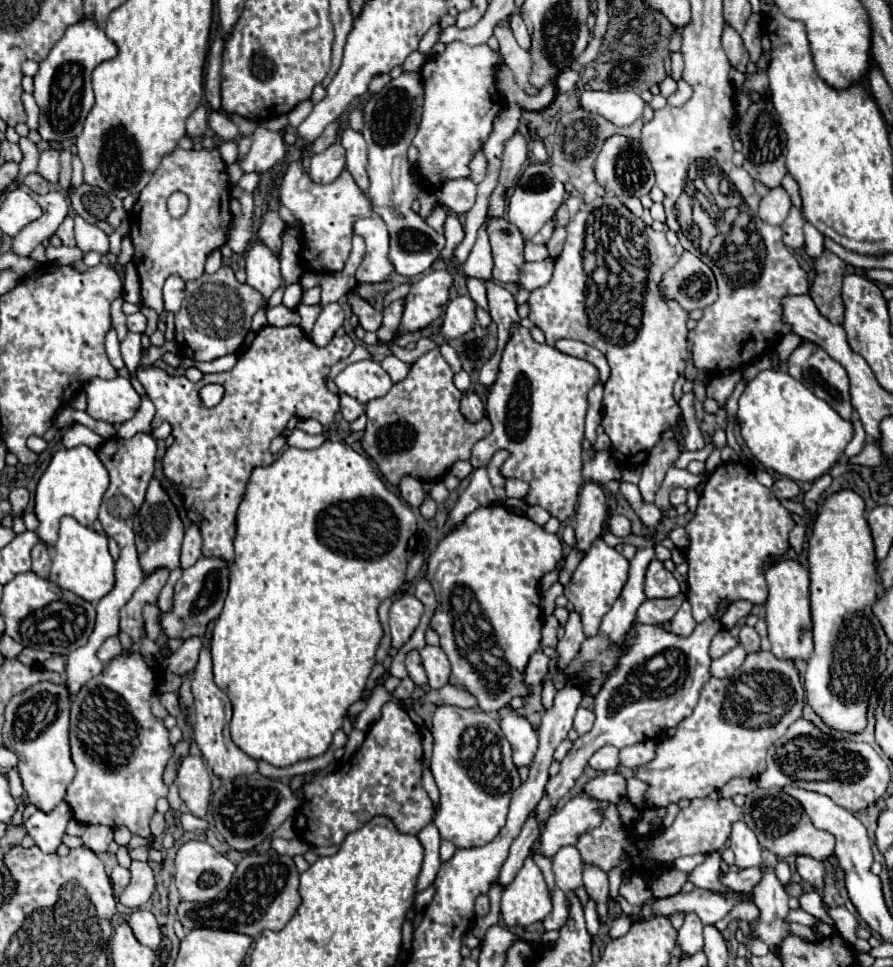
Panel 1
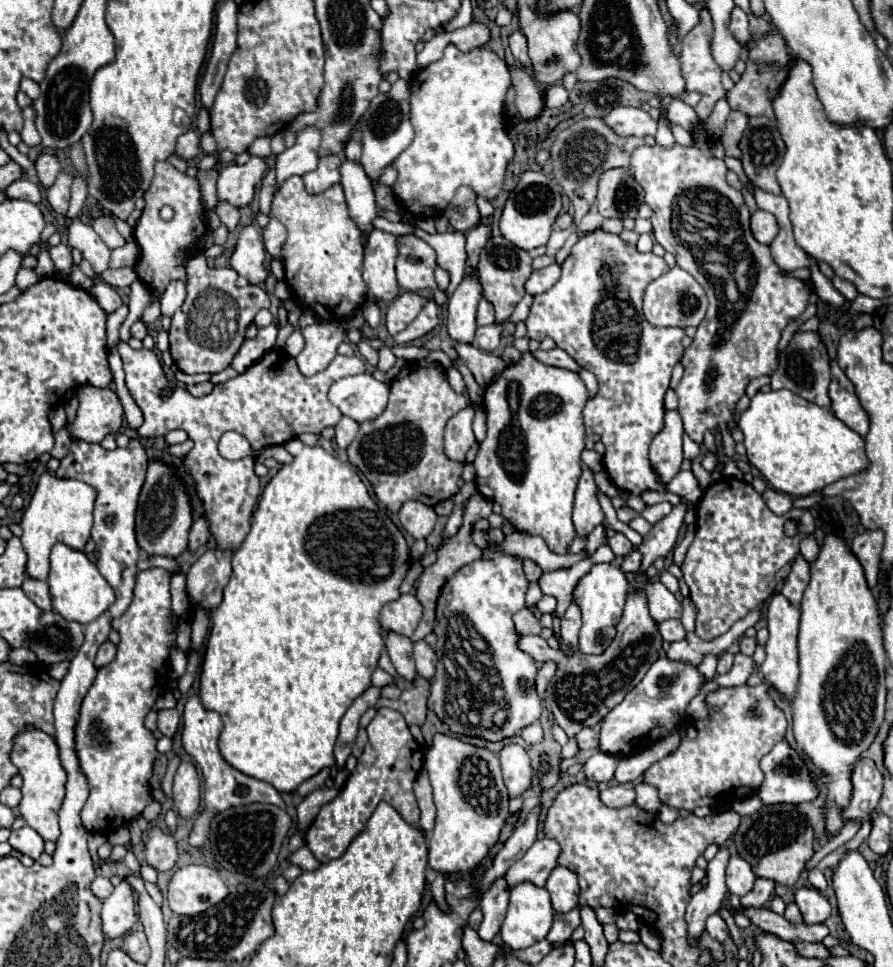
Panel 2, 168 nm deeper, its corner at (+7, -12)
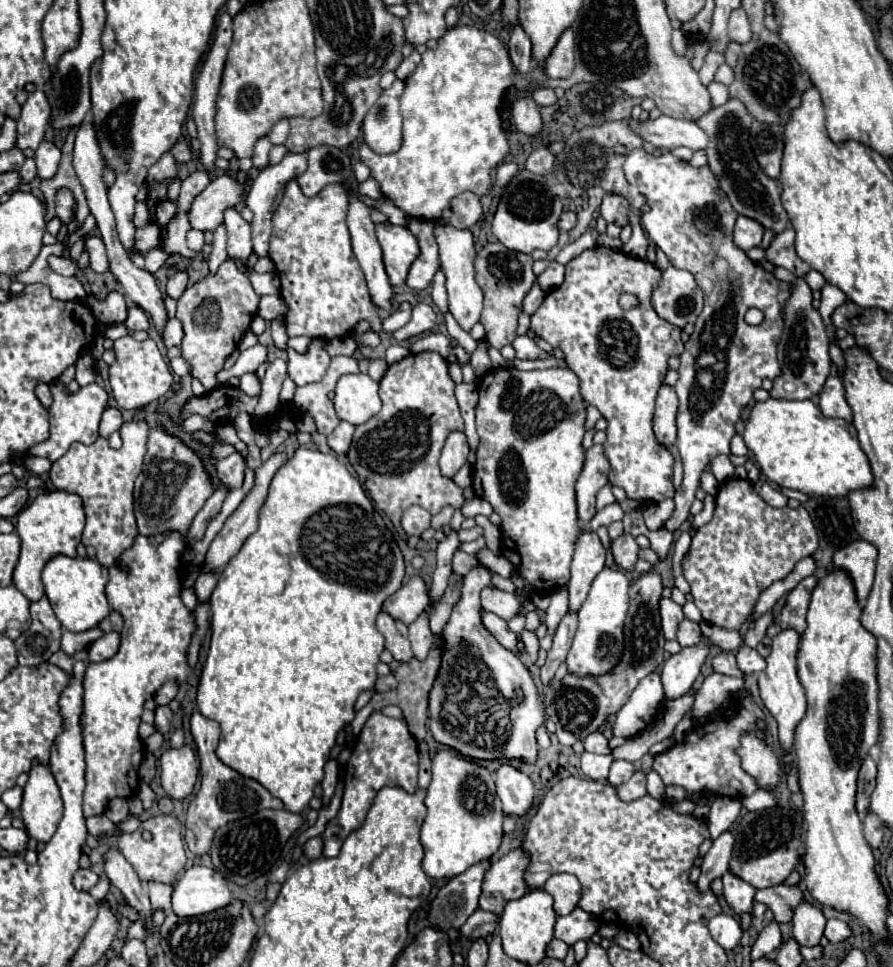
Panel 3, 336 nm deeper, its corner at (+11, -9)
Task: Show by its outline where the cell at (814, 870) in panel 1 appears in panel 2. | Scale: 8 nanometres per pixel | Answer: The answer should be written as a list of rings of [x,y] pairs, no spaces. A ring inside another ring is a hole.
[[[807,886],[797,888],[795,902],[805,918],[805,924],[823,924],[831,914],[831,904],[815,888],[807,888]]]

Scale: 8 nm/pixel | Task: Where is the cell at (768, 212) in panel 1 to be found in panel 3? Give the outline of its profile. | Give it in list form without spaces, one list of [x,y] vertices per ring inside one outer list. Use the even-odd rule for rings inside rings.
[[[737,217],[735,229],[733,229],[733,241],[739,249],[749,251],[757,247],[761,243],[761,237],[763,237],[763,227],[757,221],[749,217]]]

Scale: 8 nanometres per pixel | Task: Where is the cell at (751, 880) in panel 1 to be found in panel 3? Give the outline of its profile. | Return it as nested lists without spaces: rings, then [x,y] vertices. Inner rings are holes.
[[[777,885],[773,889],[759,889],[755,893],[755,901],[765,903],[777,917],[777,923],[791,923],[795,907],[801,905],[805,897],[799,885]]]

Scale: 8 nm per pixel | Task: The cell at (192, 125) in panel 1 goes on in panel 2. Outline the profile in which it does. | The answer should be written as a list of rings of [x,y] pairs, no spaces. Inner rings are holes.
[[[187,130],[185,134],[181,134],[177,138],[177,150],[175,150],[177,156],[189,160],[189,158],[195,158],[199,154],[199,132],[195,130]]]

